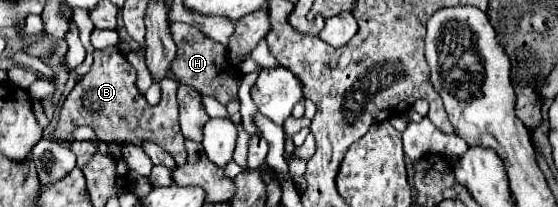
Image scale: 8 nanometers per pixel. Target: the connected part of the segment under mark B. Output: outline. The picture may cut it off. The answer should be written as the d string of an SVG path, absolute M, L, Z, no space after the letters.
M105 47L101 51L95 51L95 61L91 65L91 71L75 83L75 87L71 89L71 93L67 95L61 107L61 115L53 131L53 137L61 143L71 143L71 131L79 125L89 125L97 133L99 141L141 145L141 141L147 139L161 145L167 153L171 153L179 167L185 165L187 151L185 151L185 139L179 129L177 81L165 79L161 105L157 107L147 105L145 97L137 91L135 83L136 71L117 47Z

